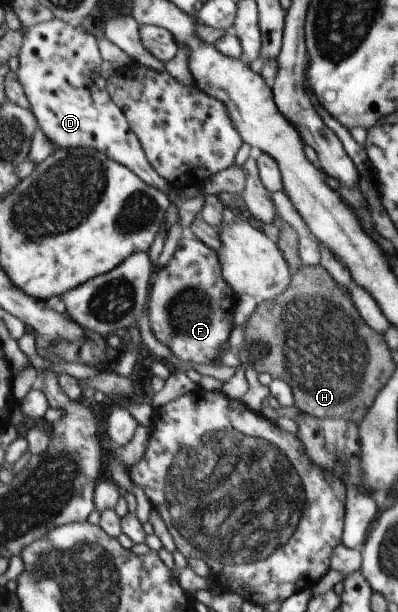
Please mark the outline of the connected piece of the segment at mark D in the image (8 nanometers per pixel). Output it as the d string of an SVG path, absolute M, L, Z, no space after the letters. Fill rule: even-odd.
M53 18L25 30L18 59L18 78L29 98L29 108L57 148L94 149L134 171L148 186L175 193L175 187L152 168L121 108L107 95L105 79L99 73L101 57L97 43L89 33Z

